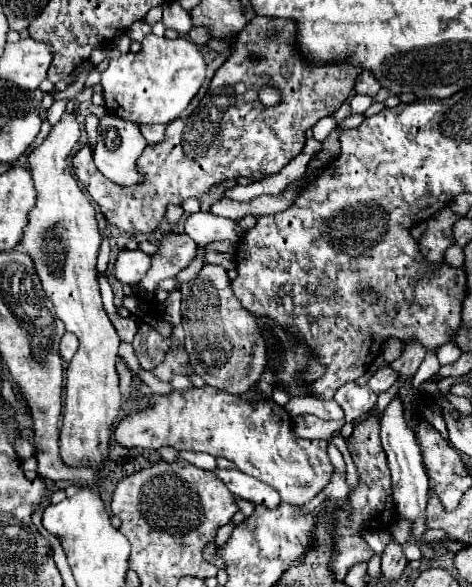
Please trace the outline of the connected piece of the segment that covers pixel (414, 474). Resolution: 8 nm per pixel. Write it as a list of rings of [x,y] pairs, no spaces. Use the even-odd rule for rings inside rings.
[[[398,397],[388,405],[388,409],[384,411],[384,417],[380,421],[380,441],[392,471],[392,495],[394,495],[394,503],[396,509],[402,513],[404,519],[412,521],[412,535],[420,537],[426,531],[424,525],[424,509],[426,509],[426,501],[428,501],[428,475],[422,463],[422,455],[420,449],[414,441],[414,433],[410,433],[406,421],[404,421],[404,409],[402,405],[398,405]]]

